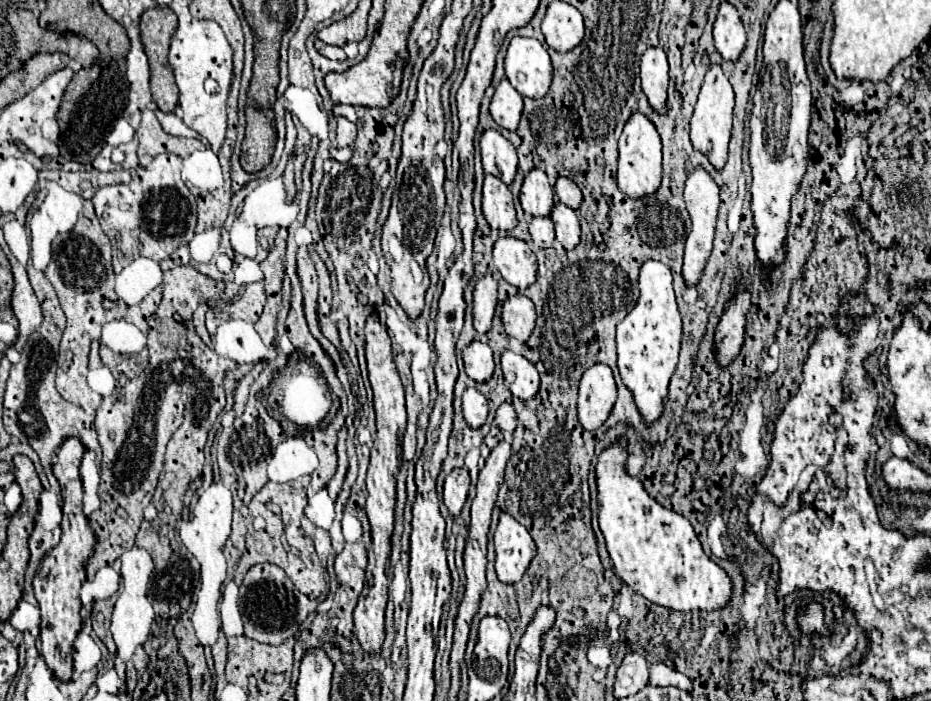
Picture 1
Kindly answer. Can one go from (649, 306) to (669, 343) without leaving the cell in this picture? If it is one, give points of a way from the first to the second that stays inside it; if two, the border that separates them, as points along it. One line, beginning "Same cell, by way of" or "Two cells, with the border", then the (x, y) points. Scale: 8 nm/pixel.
Same cell, by way of (661, 320)

